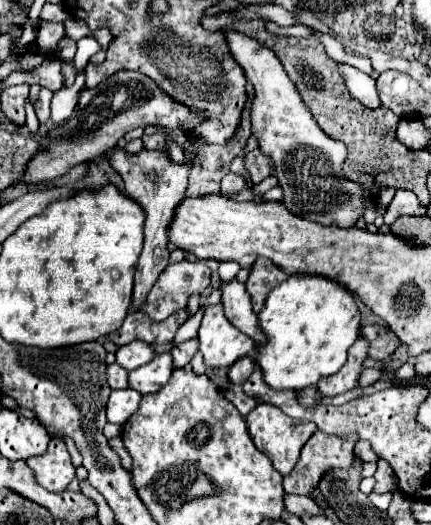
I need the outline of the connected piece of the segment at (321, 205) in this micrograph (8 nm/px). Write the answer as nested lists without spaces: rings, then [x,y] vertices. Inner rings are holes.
[[[228,32],[226,40],[232,56],[254,86],[250,108],[252,134],[258,140],[258,148],[272,160],[272,176],[278,178],[278,186],[284,192],[282,204],[292,214],[324,226],[356,226],[358,218],[364,216],[368,196],[360,184],[348,180],[342,172],[342,164],[348,156],[346,146],[340,140],[324,136],[270,48],[256,44],[256,40],[248,40],[248,36],[240,36],[240,32]]]

